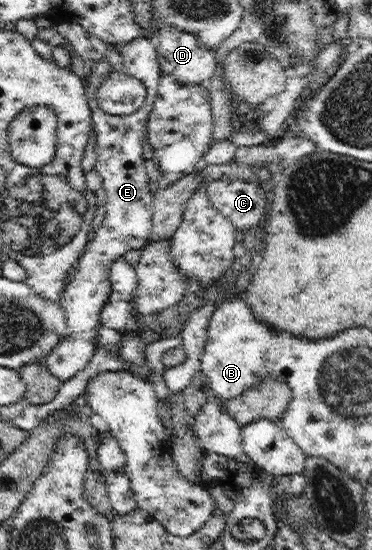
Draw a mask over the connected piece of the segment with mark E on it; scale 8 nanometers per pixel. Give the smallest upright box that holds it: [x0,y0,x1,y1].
[45,36,162,382]

